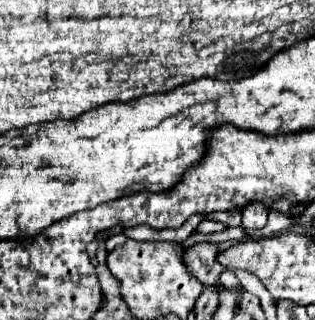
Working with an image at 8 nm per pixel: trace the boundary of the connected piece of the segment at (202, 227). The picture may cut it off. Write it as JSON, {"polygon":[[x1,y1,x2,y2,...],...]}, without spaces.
{"polygon":[[203,220,195,232,199,234,213,234,225,230,227,226,225,224,219,224,219,222,213,222,213,220]]}

